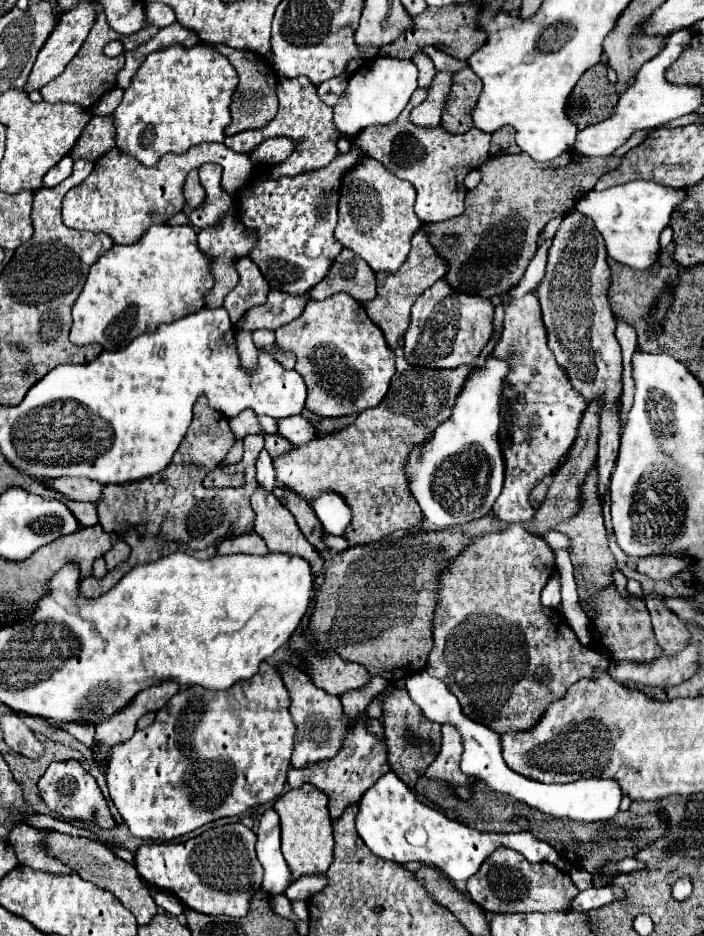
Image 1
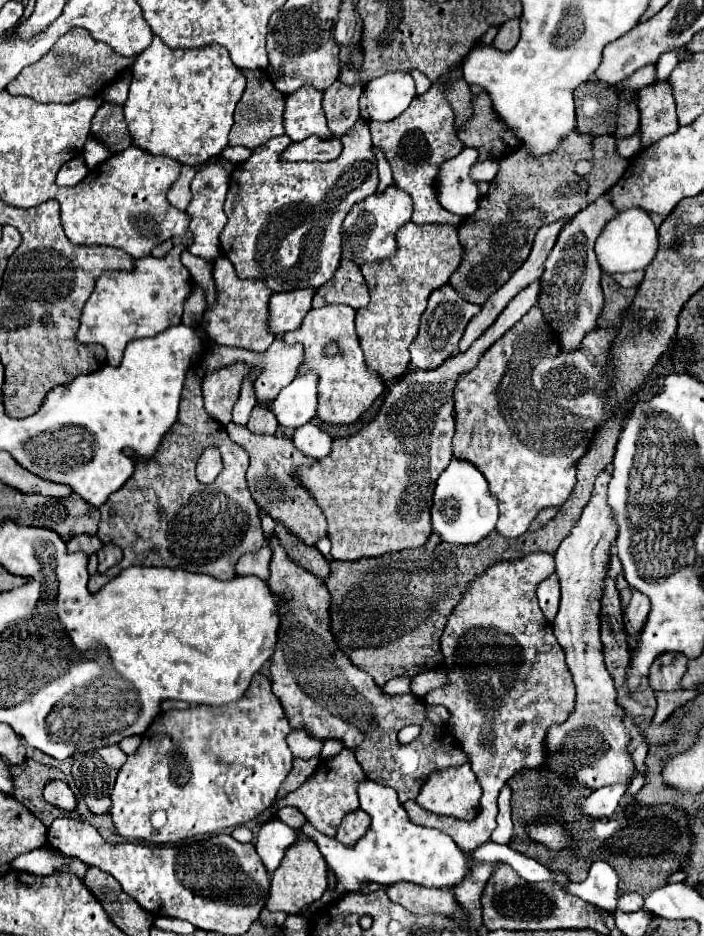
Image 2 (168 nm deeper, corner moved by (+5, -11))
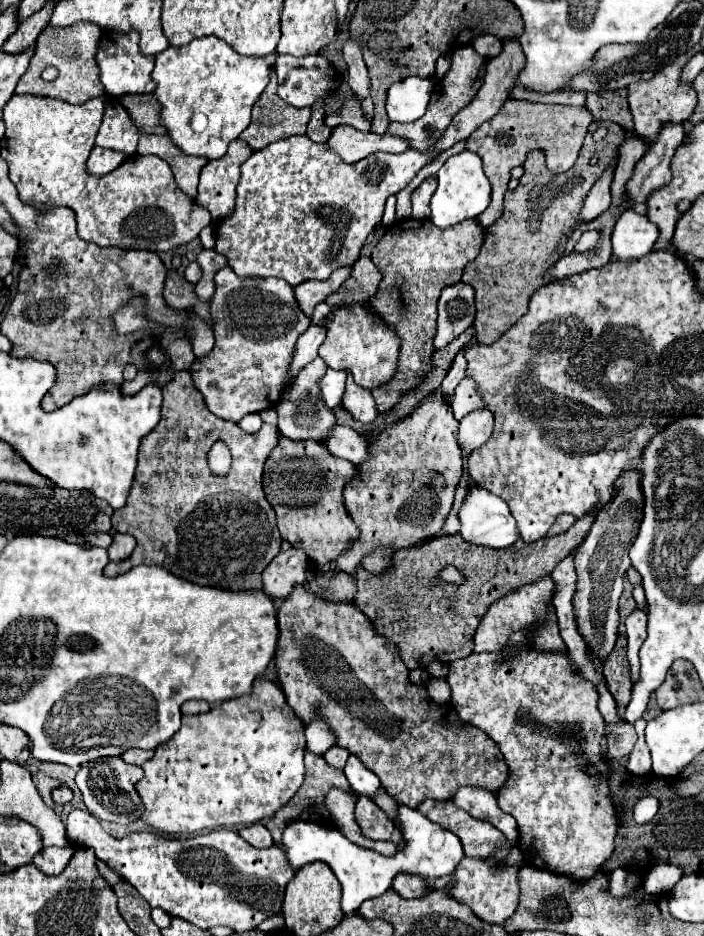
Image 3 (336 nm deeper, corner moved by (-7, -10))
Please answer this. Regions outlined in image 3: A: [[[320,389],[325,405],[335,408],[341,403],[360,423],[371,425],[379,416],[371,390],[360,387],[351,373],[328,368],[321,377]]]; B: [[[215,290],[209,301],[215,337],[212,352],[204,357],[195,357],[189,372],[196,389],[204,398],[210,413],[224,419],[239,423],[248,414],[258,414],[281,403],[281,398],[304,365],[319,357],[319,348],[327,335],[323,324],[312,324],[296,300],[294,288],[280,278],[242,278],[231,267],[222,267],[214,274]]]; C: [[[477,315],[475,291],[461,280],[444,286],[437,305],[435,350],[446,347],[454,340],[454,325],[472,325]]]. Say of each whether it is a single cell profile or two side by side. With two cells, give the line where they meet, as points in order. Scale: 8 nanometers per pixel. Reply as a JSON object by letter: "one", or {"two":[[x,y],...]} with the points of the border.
{"A":{"two":[[347,373],[345,388],[341,402]]},"B":{"two":[[310,324],[297,339],[292,351],[290,367],[288,369],[292,376]]},"C":"one"}

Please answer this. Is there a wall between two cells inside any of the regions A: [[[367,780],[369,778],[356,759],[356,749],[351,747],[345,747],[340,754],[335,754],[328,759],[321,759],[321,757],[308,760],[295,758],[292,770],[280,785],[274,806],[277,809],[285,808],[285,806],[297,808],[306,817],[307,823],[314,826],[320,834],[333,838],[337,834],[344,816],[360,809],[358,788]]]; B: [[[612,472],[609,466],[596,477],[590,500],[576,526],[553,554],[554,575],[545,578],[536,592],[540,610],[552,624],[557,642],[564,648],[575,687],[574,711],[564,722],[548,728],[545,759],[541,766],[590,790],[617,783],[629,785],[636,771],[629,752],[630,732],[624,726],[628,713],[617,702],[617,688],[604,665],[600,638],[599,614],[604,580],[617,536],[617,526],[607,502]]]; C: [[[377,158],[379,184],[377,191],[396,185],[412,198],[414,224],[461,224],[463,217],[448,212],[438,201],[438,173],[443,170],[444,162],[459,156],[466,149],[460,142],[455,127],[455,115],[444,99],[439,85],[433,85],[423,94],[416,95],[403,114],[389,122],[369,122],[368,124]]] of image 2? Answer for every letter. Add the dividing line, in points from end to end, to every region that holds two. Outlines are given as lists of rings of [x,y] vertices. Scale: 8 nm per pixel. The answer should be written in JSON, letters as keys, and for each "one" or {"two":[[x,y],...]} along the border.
{"A":{"two":[[321,759],[315,770],[305,781],[296,789],[277,799]]},"B":{"two":[[554,573],[560,587],[560,598],[555,618],[550,622]]},"C":{"two":[[373,147],[377,147],[383,153],[391,171],[393,184]]}}

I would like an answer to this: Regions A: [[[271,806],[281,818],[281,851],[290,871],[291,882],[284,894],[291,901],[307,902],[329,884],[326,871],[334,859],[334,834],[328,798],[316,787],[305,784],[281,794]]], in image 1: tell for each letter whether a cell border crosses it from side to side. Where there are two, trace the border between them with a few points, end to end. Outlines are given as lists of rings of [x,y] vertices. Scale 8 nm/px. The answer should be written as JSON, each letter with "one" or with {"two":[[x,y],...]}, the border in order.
{"A":{"two":[[325,874],[304,875],[297,880],[291,881]]}}

